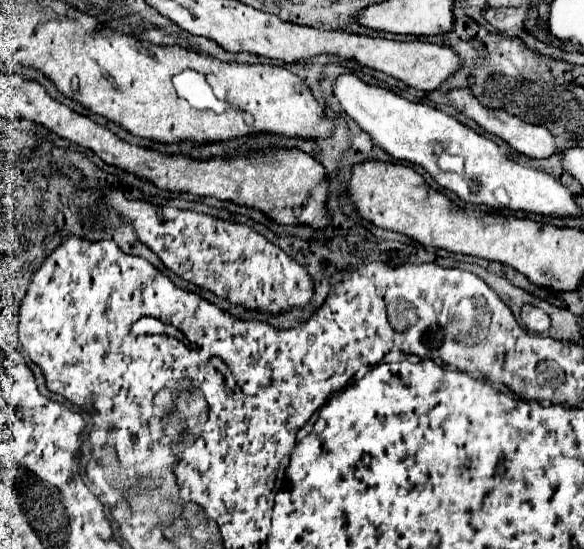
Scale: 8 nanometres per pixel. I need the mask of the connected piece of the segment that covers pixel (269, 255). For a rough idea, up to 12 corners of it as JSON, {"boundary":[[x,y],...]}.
{"boundary":[[106,200],[182,280],[264,314],[306,308],[306,266],[246,224]]}

